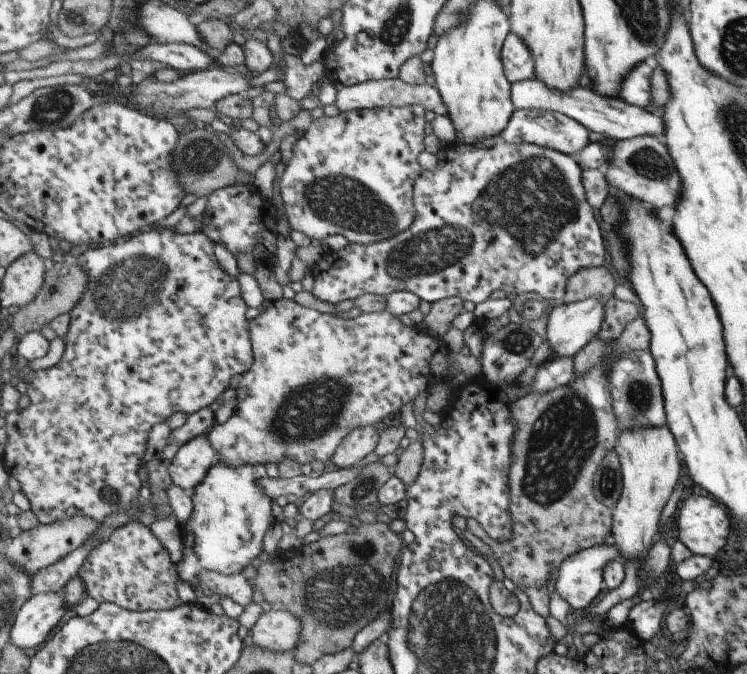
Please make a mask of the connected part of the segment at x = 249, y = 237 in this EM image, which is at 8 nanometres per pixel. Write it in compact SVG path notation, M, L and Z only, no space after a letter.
M236 183L213 192L207 201L202 218L202 232L210 236L213 243L223 245L234 256L251 253L254 260L271 263L277 252L277 210L271 200L263 197L252 185Z

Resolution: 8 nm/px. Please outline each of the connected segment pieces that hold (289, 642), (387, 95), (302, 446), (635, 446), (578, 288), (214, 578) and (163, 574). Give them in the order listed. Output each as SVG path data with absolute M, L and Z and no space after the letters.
M287 610L264 612L251 628L253 644L277 653L295 651L302 631L302 619Z
M397 78L383 81L370 81L352 86L344 86L336 82L336 88L338 91L338 98L335 105L340 113L353 110L375 109L388 105L403 107L417 104L422 105L427 111L431 111L435 115L449 117L450 114L449 108L442 100L440 90L437 89L436 86L429 86L429 84L411 85Z
M282 299L273 302L273 306L251 320L250 332L254 347L254 366L241 376L237 388L238 395L236 399L238 404L236 410L225 423L216 424L206 434L217 454L216 464L227 467L255 466L269 463L276 463L279 466L284 459L297 460L301 465L313 462L313 460L322 461L325 465L329 465L329 458L333 458L333 454L337 453L339 446L342 445L353 430L374 426L388 416L400 414L401 408L405 404L409 404L409 402L413 403L421 392L427 392L428 394L429 389L437 385L437 382L441 382L443 378L453 378L459 372L456 368L457 364L452 359L448 359L453 353L446 348L443 342L438 342L439 339L432 338L431 334L420 329L420 326L407 328L397 316L390 314L388 311L379 313L361 312L356 318L347 318L343 315L331 315L303 307L295 299Z
M659 426L658 428L651 429L634 429L621 432L619 438L619 445L615 451L619 454L620 462L622 465L622 474L624 477L624 488L614 510L614 526L612 534L615 540L615 546L618 549L618 554L621 556L619 560L625 564L634 563L638 567L638 581L641 573L647 566L647 560L649 557L650 549L654 546L654 543L659 538L659 516L661 516L661 510L671 494L671 490L675 488L677 484L677 478L679 478L679 470L681 470L681 464L679 464L679 458L677 458L677 442L673 435L670 434L667 426Z
M605 266L584 269L570 279L564 302L567 304L597 298L606 304L613 297L615 288L617 282Z
M214 571L201 574L204 583L215 595L220 598L229 597L241 606L249 606L253 602L253 588L243 574L225 575Z
M130 521L117 529L109 540L95 547L86 560L87 563L80 569L78 575L85 583L88 595L95 598L100 604L115 604L131 611L172 610L185 604L179 595L180 578L171 560L171 554L164 543L153 533L153 530L146 525Z

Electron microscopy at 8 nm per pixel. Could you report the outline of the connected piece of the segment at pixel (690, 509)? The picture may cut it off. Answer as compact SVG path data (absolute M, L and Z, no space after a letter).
M689 496L677 504L677 537L693 554L709 558L722 549L730 534L731 526L726 510L709 496Z

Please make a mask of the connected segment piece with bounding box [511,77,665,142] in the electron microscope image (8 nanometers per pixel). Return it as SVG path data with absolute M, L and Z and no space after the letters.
M535 77L513 83L511 86L511 97L514 106L518 109L558 111L577 120L581 125L587 126L589 131L602 133L616 141L655 135L660 142L663 142L665 125L660 120L659 113L653 113L636 105L629 105L617 97L601 95L593 89L580 86L569 91L551 89L542 79Z

